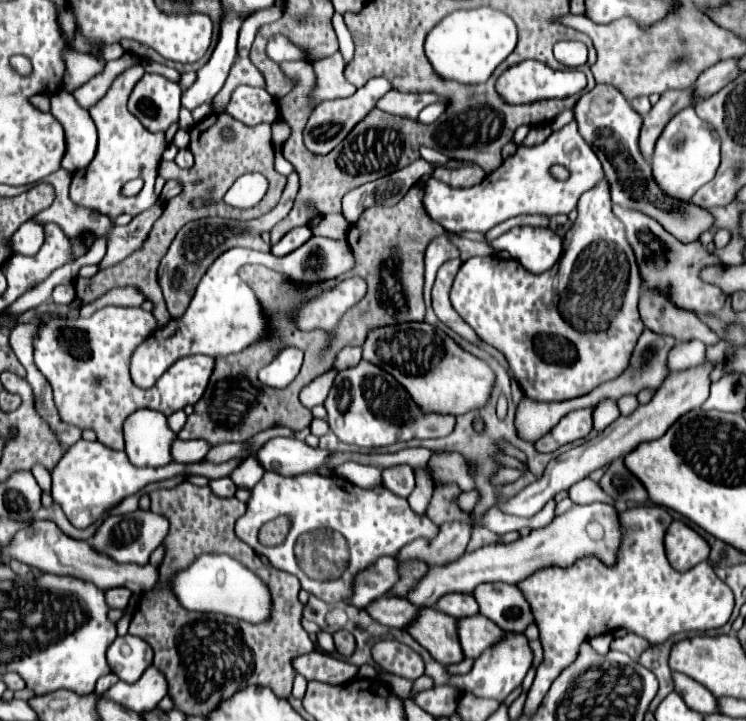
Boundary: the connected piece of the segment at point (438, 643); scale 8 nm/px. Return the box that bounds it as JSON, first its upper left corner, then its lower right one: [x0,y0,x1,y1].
[408,608,464,664]

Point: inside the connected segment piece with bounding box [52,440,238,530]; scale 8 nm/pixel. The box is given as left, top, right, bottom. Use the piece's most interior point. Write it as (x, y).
(91, 479)

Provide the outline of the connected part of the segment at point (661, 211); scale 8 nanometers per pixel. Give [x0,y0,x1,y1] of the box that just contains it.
[574,84,714,242]

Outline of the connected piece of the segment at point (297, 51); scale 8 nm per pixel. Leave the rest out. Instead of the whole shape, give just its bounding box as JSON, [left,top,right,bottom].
[266,34,308,64]

